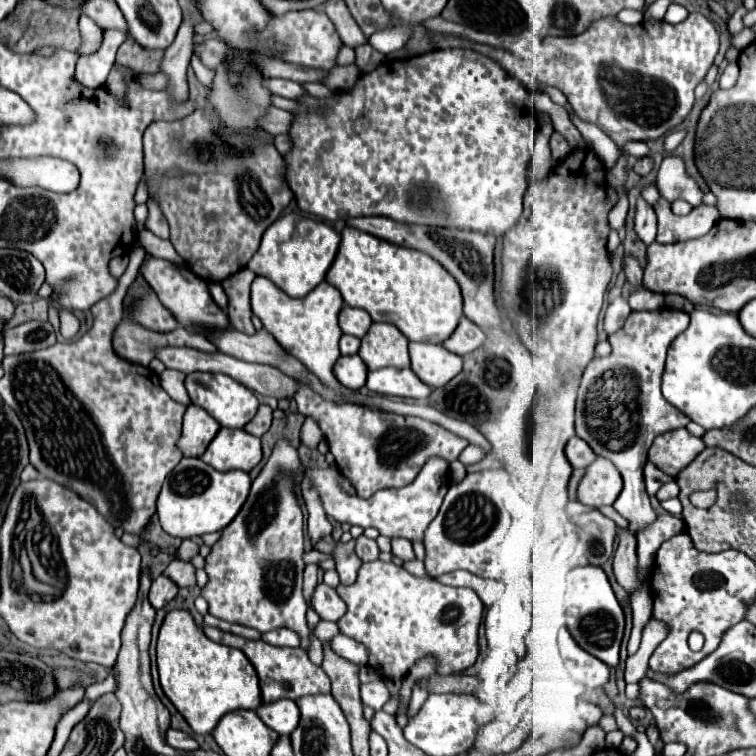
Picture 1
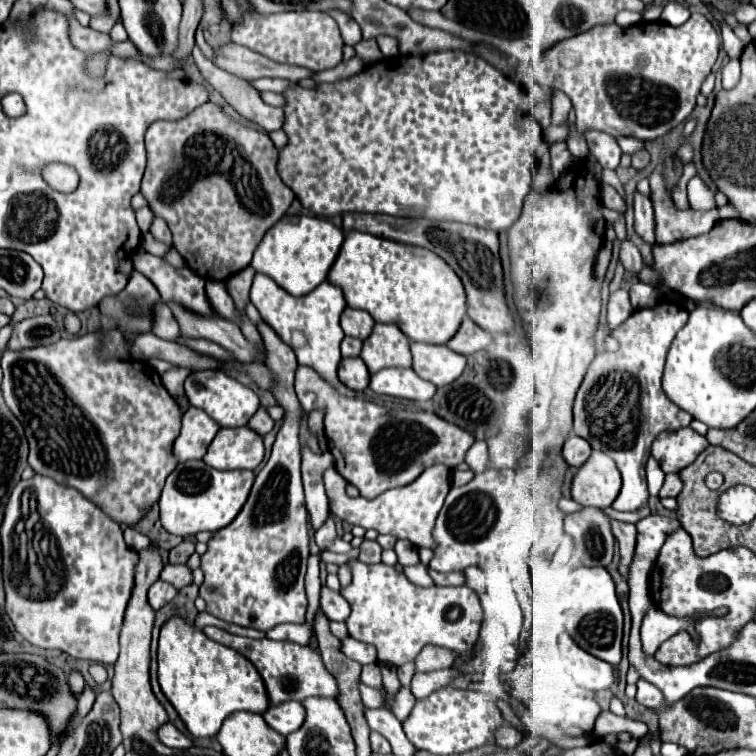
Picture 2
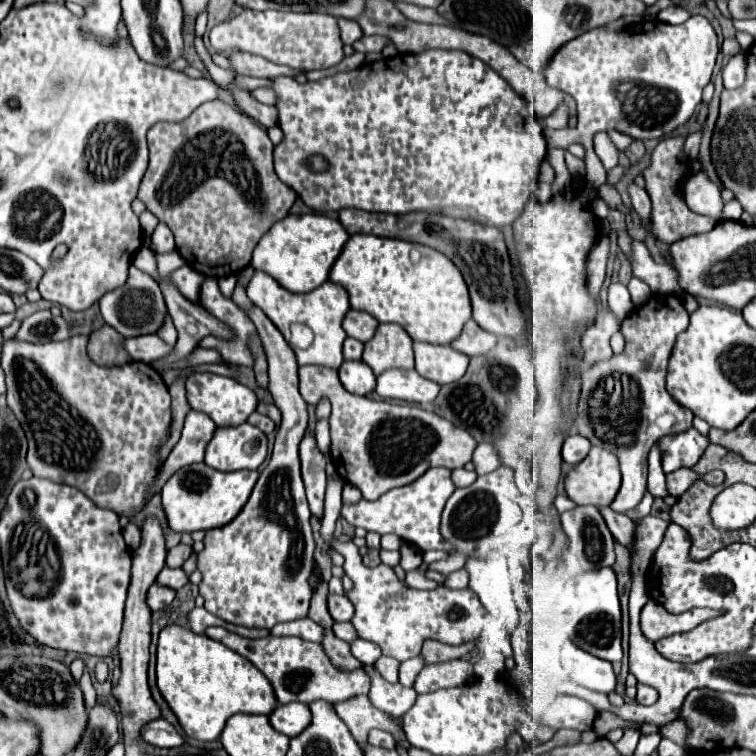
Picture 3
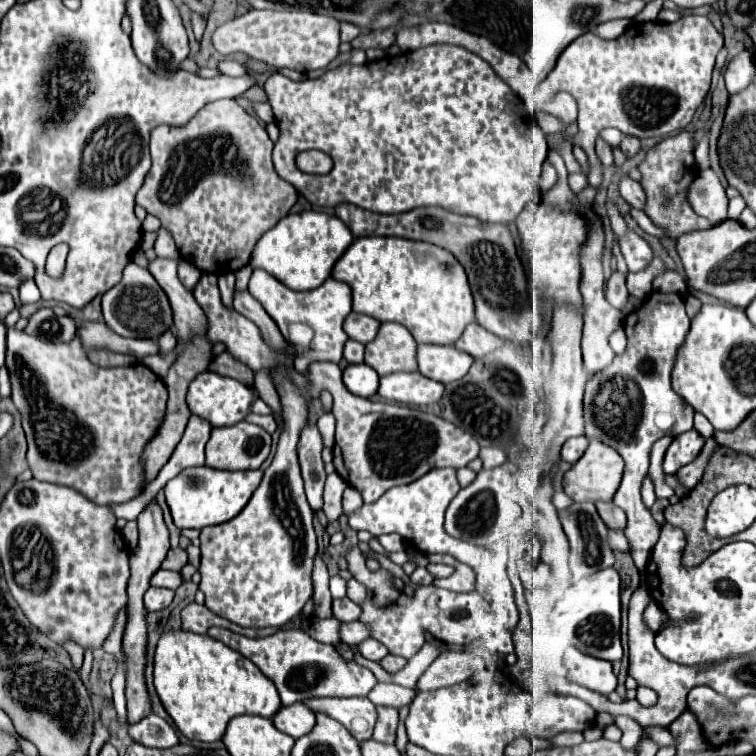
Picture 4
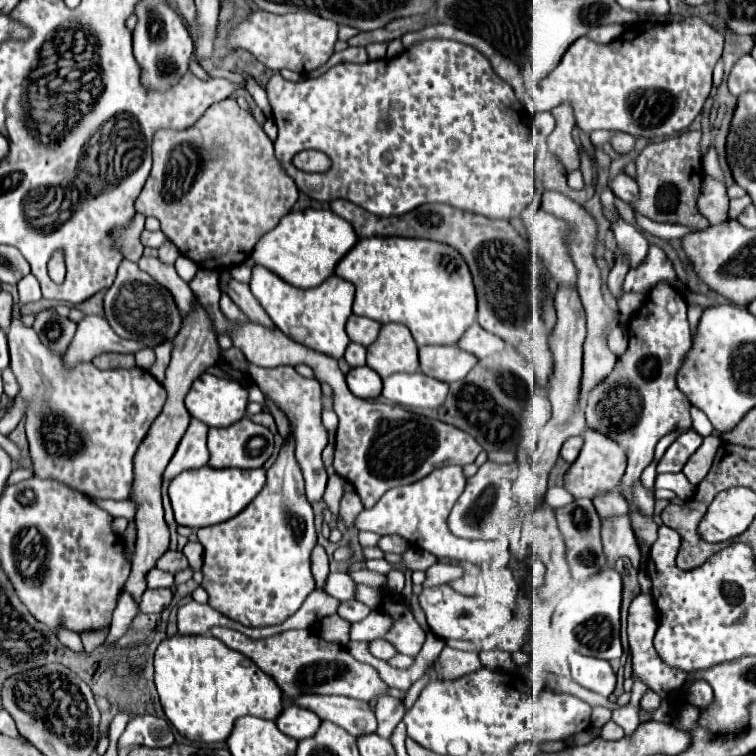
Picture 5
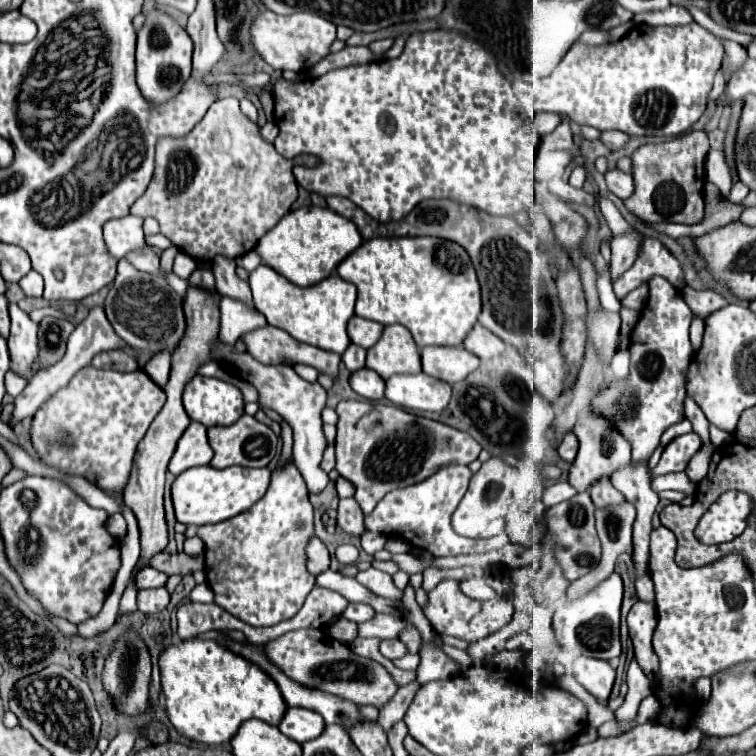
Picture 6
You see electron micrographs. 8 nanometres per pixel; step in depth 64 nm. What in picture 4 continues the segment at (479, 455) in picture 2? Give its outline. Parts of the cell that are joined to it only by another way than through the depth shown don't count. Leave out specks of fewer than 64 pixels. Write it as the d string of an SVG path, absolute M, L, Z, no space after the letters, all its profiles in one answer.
M480 448L478 458L482 460L482 468L496 468L508 460L502 448Z

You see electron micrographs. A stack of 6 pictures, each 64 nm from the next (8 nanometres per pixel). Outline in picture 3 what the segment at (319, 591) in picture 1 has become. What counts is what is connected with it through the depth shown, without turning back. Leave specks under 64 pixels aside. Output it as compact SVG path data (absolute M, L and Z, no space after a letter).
M328 594L328 612L334 622L348 622L354 616L354 606L344 594Z

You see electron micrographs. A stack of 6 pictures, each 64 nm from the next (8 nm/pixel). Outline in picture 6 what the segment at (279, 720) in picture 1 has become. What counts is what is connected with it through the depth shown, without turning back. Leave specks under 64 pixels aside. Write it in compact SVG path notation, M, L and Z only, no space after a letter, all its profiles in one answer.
M288 708L284 718L278 724L280 732L298 744L314 740L324 730L324 720L316 716L316 712L308 712L306 708Z

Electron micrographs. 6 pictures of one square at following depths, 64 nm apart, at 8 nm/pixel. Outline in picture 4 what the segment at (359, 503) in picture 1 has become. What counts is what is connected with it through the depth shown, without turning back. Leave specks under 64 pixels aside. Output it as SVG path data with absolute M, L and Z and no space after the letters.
M432 468L432 472L428 472L424 478L408 484L408 486L396 486L390 488L382 498L378 498L378 502L374 504L362 504L362 508L358 508L356 512L348 514L348 524L354 530L368 530L372 536L382 536L382 534L400 534L406 542L414 542L416 548L424 554L432 554L432 552L444 552L454 556L456 560L460 560L462 564L470 566L476 574L476 592L482 594L494 604L494 600L498 600L498 590L492 592L488 590L488 566L492 562L492 552L468 544L464 540L456 540L452 536L448 536L444 532L444 510L448 508L450 500L458 494L460 486L456 480L456 470L454 468Z

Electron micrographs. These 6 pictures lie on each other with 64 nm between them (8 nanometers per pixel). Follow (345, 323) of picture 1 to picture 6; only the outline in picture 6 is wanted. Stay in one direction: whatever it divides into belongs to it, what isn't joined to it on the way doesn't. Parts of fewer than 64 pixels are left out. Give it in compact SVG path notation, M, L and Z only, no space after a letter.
M352 316L348 322L348 336L354 344L362 346L362 348L372 348L378 338L382 336L382 324L360 318L360 316Z

